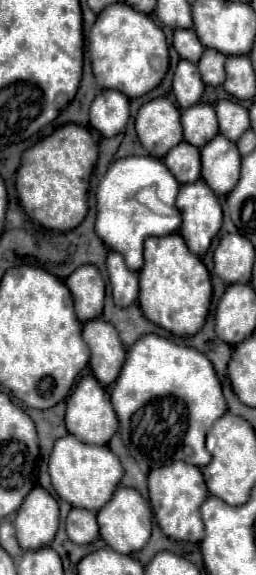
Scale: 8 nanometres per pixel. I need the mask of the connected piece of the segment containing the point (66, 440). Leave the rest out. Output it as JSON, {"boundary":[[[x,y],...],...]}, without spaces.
{"boundary":[[[67,434],[55,440],[55,446],[49,458],[49,474],[51,474],[51,484],[59,494],[59,498],[63,498],[75,508],[97,512],[111,500],[111,494],[115,492],[123,476],[123,468],[119,458],[107,446],[83,444],[73,434]]]}

